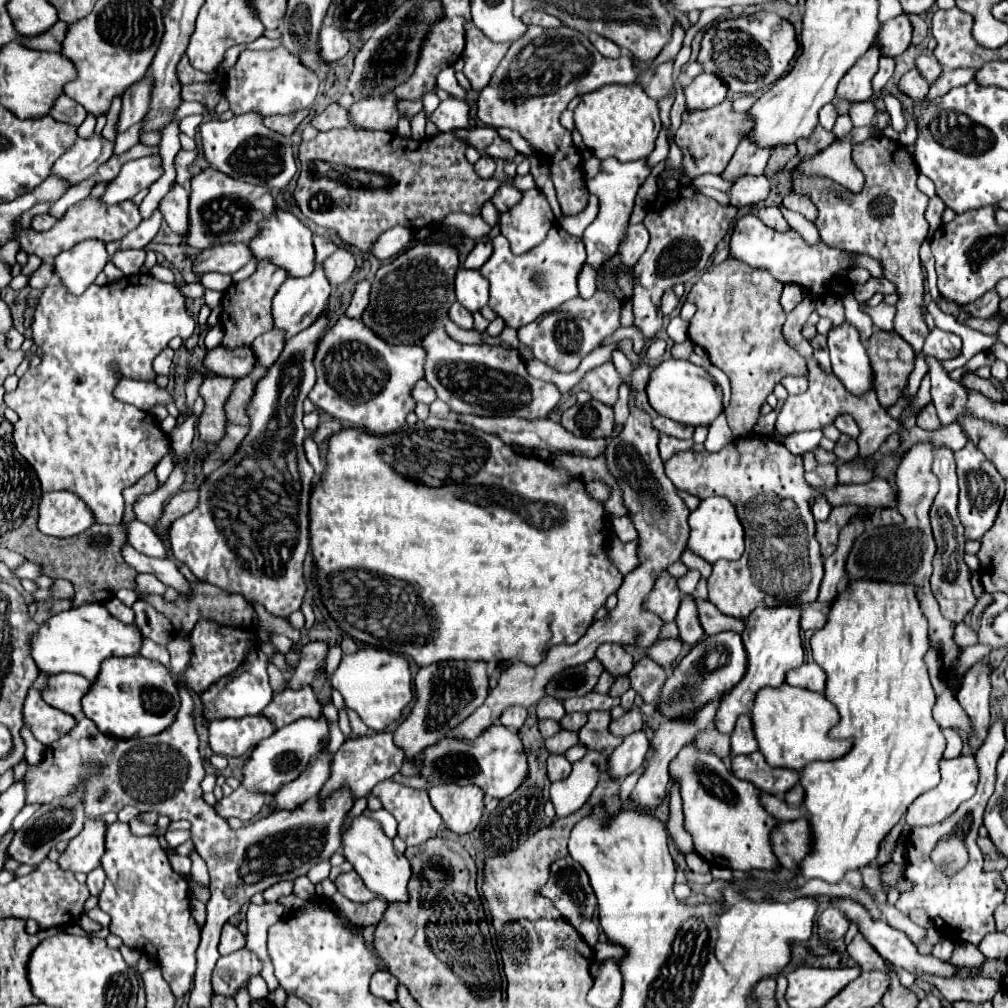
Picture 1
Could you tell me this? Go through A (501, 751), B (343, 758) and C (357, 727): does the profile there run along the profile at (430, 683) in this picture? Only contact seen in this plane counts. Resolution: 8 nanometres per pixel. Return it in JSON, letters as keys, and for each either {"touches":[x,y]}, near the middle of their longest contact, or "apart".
{"A":{"touches":[431,745]},"B":{"touches":[398,747]},"C":"apart"}

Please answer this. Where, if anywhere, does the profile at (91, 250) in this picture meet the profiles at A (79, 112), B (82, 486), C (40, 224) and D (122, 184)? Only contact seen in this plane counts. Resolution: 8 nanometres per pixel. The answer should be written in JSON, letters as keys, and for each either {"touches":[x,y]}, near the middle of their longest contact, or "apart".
{"A":"apart","B":{"touches":[73,293]},"C":"apart","D":"apart"}

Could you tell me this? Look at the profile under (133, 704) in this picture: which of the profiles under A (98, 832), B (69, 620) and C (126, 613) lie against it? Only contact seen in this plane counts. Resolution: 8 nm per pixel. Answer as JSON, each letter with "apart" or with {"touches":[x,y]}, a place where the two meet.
{"A":"apart","B":{"touches":[111,657]},"C":"apart"}

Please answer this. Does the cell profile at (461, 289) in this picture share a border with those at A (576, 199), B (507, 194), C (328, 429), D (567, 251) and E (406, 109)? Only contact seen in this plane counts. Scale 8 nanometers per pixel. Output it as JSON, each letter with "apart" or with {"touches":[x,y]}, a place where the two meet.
{"A":"apart","B":"apart","C":"apart","D":{"touches":[488,283]},"E":"apart"}

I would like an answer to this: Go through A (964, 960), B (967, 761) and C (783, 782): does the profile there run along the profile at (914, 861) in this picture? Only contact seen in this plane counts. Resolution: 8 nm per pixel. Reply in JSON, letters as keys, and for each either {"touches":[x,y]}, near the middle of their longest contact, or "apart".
{"A":{"touches":[967,942]},"B":{"touches":[962,802]},"C":"apart"}

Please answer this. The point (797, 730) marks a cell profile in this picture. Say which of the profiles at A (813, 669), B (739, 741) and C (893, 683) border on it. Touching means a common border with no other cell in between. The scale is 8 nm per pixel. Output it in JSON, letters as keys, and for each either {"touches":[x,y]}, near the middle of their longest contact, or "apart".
{"A":{"touches":[804,688]},"B":{"touches":[754,732]},"C":{"touches":[831,737]}}

